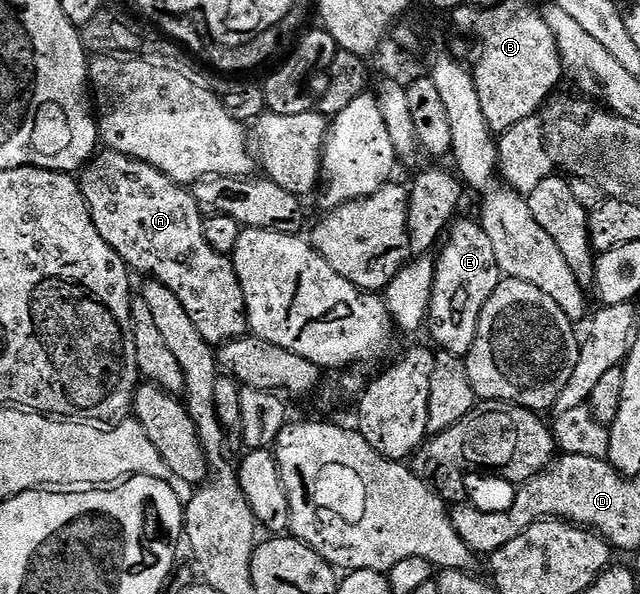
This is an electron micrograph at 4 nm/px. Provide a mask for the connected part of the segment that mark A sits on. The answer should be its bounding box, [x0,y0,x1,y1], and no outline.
[79,150,249,346]

